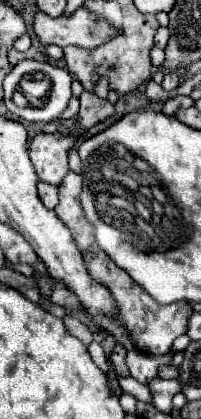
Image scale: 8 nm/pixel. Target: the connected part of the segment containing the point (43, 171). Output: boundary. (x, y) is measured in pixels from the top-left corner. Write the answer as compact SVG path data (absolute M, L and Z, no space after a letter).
M75 129L75 133L71 135L39 133L31 141L29 157L41 181L47 181L51 185L59 185L63 181L63 177L69 171L69 165L67 165L69 149L73 147L75 139L81 133L85 133L85 129Z

